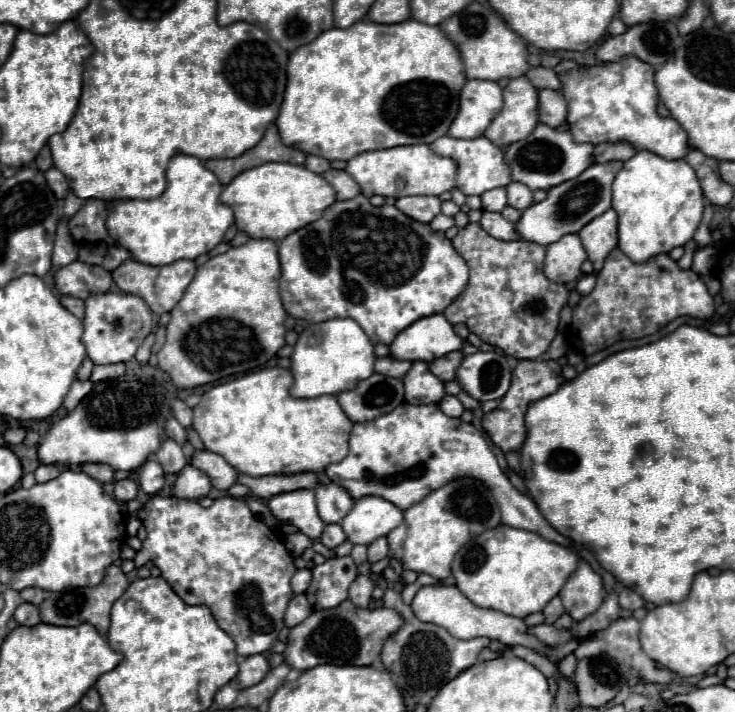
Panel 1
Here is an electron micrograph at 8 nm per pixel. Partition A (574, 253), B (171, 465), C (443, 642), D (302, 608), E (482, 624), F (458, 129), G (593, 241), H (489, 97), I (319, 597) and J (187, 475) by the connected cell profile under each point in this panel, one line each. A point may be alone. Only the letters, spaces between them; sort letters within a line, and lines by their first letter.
A
B
C
D
E
F H
G
I
J

